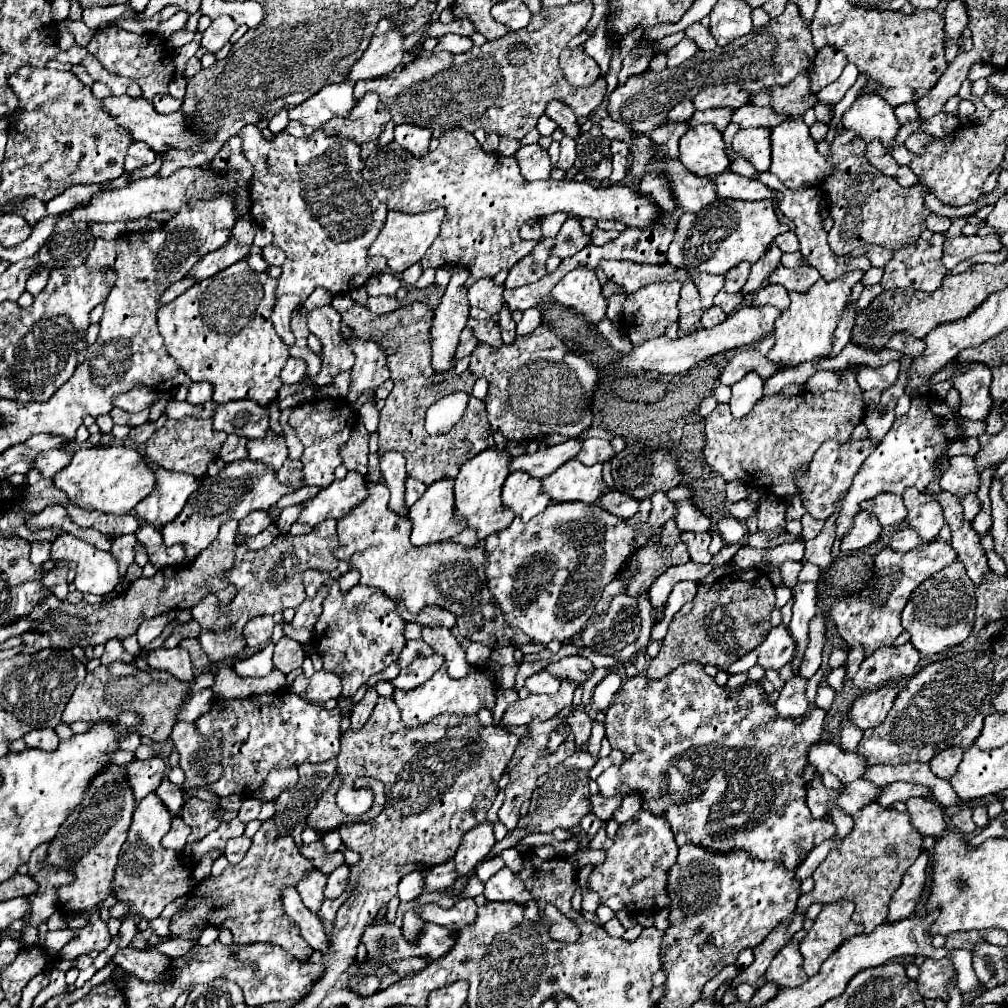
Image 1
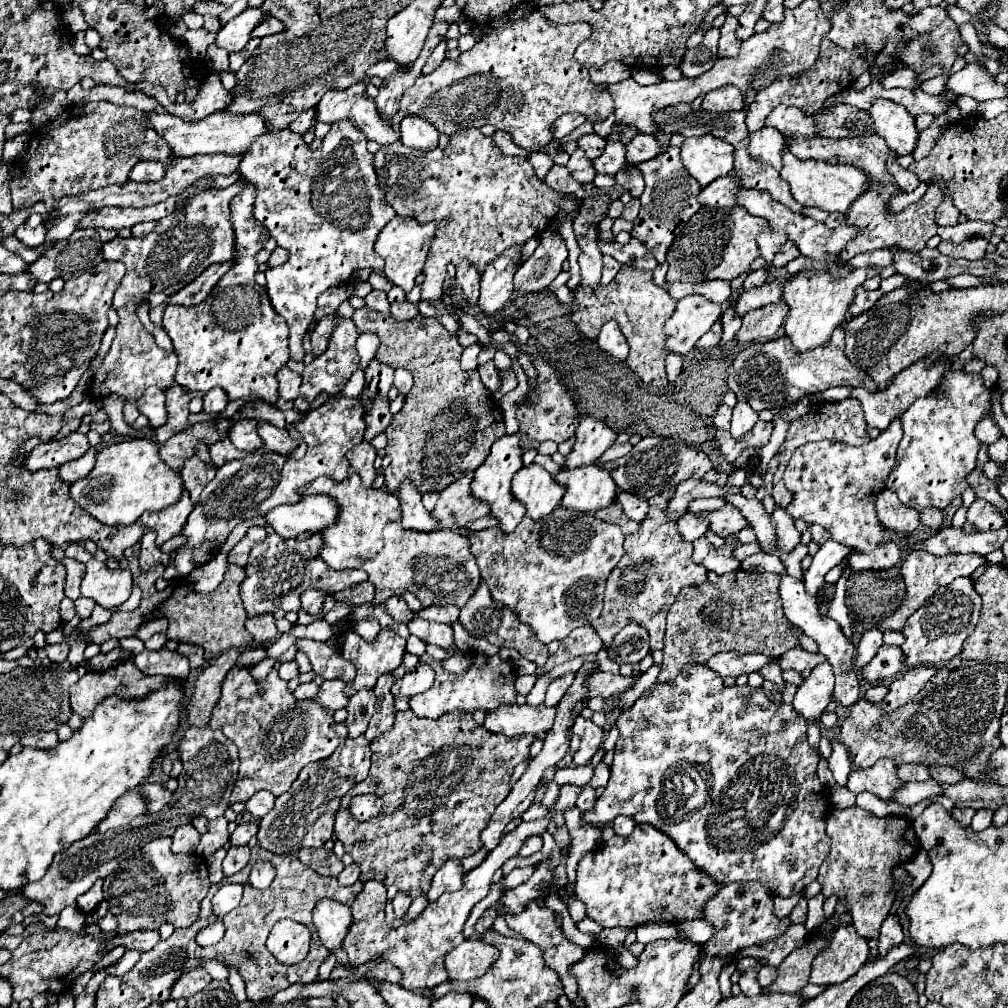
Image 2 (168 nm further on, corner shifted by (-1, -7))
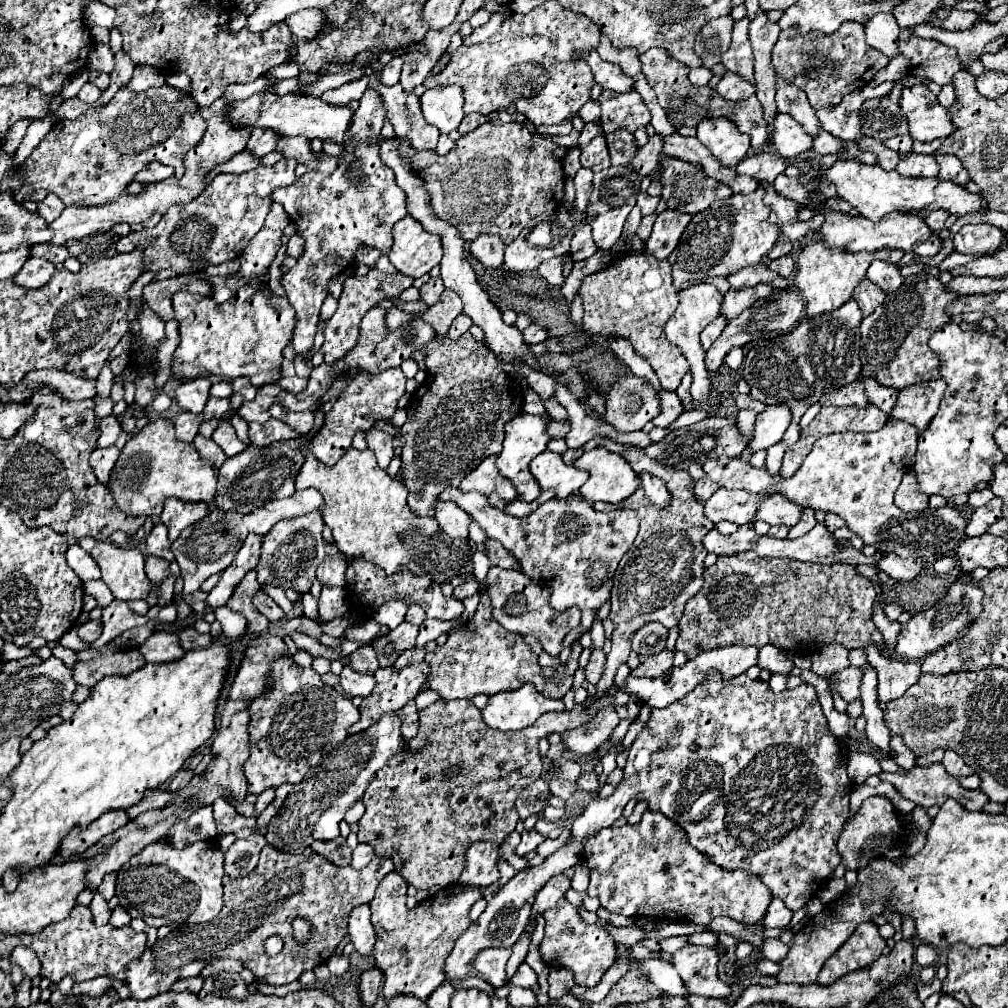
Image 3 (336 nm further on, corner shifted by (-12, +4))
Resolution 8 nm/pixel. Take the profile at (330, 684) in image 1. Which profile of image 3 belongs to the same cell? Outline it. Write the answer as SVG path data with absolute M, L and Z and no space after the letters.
M349 665L343 667L339 677L341 677L339 687L347 697L355 697L355 695L367 697L367 695L371 695L371 691L375 687L375 677L371 673L357 673Z

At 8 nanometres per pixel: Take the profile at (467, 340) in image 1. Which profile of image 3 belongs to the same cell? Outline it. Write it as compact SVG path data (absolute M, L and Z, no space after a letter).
M531 323L531 325L525 329L523 337L525 337L525 341L527 341L529 345L533 345L533 343L543 343L543 341L547 341L547 339L549 339L549 333L547 333L547 329L543 329L541 325Z

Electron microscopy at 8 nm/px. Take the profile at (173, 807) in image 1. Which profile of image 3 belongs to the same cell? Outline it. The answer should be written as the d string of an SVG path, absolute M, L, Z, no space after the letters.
M157 787L153 791L145 791L143 799L137 805L127 809L129 819L137 819L137 815L141 815L143 811L149 811L149 809L163 809L171 799L173 799L173 793L169 795L169 791L163 787Z

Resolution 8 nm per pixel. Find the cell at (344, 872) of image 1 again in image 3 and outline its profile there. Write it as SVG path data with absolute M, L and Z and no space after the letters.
M359 843L357 847L355 847L355 851L353 851L353 861L351 861L351 865L355 867L355 869L363 869L371 859L373 859L373 847L369 845L369 843Z

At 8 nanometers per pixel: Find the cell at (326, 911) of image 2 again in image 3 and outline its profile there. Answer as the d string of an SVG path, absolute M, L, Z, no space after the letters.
M369 905L355 907L347 917L347 931L351 935L351 943L361 955L373 955L373 947L377 943L375 929L369 921Z

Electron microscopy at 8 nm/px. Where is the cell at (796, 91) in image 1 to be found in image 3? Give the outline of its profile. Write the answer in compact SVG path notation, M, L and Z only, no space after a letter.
M897 81L889 91L889 95L879 99L869 99L861 105L861 129L867 137L885 141L889 137L909 133L905 115L901 115L901 109L899 109L903 89L905 85Z

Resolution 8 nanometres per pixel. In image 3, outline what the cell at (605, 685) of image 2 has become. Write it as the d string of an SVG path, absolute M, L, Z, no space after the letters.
M661 651L659 655L653 655L653 657L645 659L633 671L633 675L637 675L637 677L659 677L673 667L673 657L675 657L675 651Z

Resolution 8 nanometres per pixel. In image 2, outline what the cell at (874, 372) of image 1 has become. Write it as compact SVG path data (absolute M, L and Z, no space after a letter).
M838 326L834 330L828 346L814 348L810 352L798 354L788 336L750 344L742 350L728 374L728 388L738 396L738 400L746 400L756 412L764 408L780 408L790 402L800 400L806 394L816 394L828 390L832 386L862 386L868 392L878 392L880 388L866 378L850 360L844 356L844 328Z

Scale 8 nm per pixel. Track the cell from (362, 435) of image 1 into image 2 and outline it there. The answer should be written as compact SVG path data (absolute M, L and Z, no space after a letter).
M360 442L356 446L352 446L346 454L350 466L354 468L354 472L358 472L358 476L362 478L362 486L372 486L374 478L376 478L376 470L374 470L374 458L376 458L376 450L370 442Z

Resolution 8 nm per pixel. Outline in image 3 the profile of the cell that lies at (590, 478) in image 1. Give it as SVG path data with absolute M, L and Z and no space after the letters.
M603 447L585 451L577 461L577 469L587 469L589 481L581 487L581 497L589 503L621 503L639 489L639 475L617 453Z

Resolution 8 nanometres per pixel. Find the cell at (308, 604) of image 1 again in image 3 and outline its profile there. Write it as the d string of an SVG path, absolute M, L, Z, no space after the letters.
M335 555L325 559L319 569L317 569L317 579L321 581L321 585L327 587L337 587L345 583L345 569L347 569L347 557L345 555Z

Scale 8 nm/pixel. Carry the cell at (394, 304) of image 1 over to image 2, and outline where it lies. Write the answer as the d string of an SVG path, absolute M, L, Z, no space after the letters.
M404 300L404 302L398 302L398 304L390 304L390 316L394 316L396 320L410 320L418 314L418 308L416 304Z

